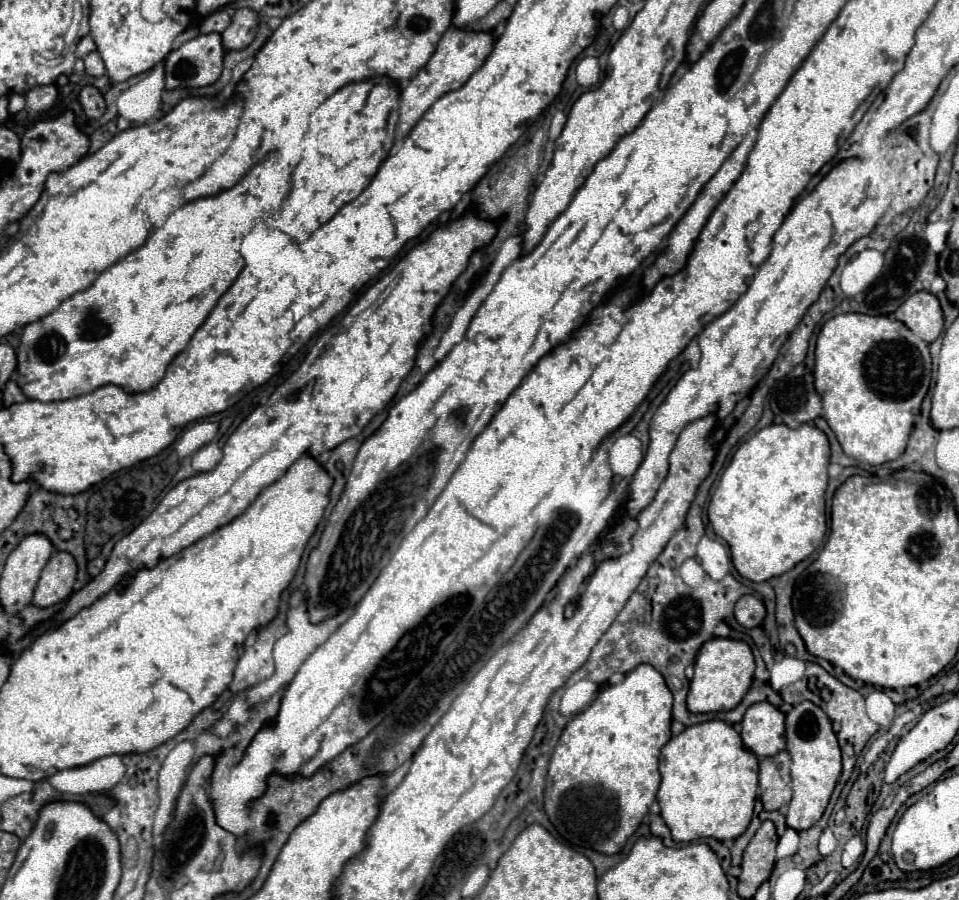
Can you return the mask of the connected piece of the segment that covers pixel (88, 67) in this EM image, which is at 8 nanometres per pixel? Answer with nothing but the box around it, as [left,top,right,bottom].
[85,52,105,76]

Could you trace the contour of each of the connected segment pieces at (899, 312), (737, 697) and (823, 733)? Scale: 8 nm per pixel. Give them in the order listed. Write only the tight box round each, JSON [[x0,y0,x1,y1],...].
[[895,292,943,344],[687,638,755,714],[785,702,841,830]]

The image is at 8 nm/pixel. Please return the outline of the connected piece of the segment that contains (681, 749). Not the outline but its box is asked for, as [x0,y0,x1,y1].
[657,720,759,842]

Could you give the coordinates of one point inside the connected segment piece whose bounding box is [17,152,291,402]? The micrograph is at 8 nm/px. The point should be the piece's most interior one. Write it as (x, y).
(139, 314)

